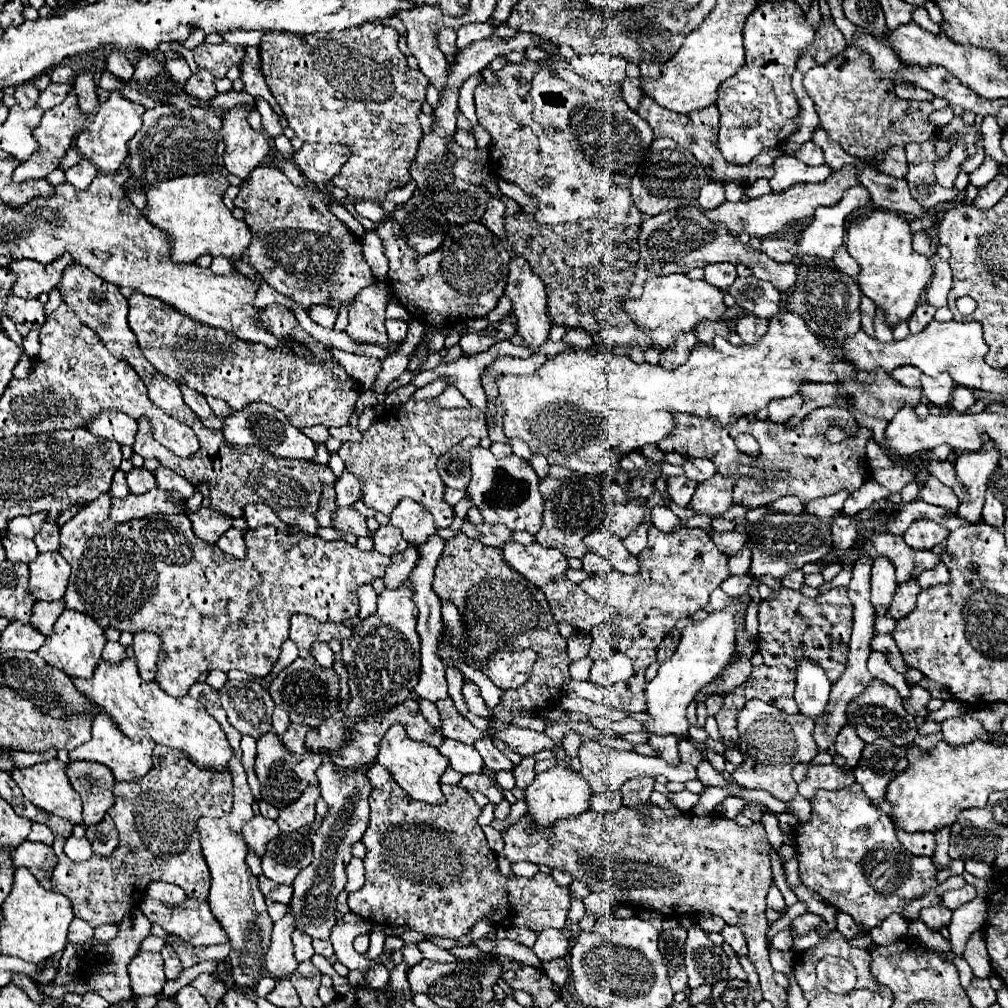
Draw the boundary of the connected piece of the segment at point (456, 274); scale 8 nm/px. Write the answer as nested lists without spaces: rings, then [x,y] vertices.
[[[384,220],[376,226],[376,234],[382,238],[384,252],[390,260],[388,286],[392,298],[410,312],[412,320],[432,328],[452,328],[458,322],[488,316],[496,308],[506,290],[510,254],[502,240],[488,232],[484,224],[468,222],[452,226],[440,250],[432,254],[416,254],[408,242],[402,242],[398,230],[396,220]]]

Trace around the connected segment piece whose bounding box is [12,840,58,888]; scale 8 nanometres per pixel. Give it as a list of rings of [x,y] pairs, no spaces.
[[[22,842],[16,850],[14,850],[14,858],[12,858],[14,866],[26,866],[36,878],[38,882],[48,888],[50,886],[50,874],[58,862],[52,846],[44,846],[42,842]]]

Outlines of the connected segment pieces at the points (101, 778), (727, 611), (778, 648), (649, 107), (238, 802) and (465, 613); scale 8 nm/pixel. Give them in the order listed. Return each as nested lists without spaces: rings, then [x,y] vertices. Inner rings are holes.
[[[70,762],[68,778],[72,788],[82,798],[84,824],[98,824],[108,812],[108,808],[114,804],[114,776],[110,768],[98,762]]]
[[[744,592],[740,596],[734,596],[732,602],[720,610],[720,612],[710,612],[704,620],[698,620],[682,630],[680,644],[674,652],[672,658],[662,662],[658,676],[648,682],[646,686],[646,702],[648,702],[648,714],[652,716],[648,726],[648,736],[658,734],[674,734],[678,738],[684,738],[688,734],[688,720],[686,720],[686,708],[698,694],[702,686],[706,686],[712,678],[720,674],[722,668],[728,666],[730,658],[736,652],[736,630],[740,624],[744,624],[744,618],[738,622],[736,614],[740,608],[746,608],[750,602],[750,596]]]
[[[782,588],[782,592],[772,592],[768,600],[760,602],[758,608],[760,620],[760,646],[758,652],[764,656],[764,664],[754,668],[750,678],[724,696],[724,704],[720,712],[714,716],[718,722],[718,730],[724,738],[738,742],[738,714],[748,700],[768,702],[786,714],[796,714],[798,706],[792,698],[792,690],[796,686],[796,662],[800,658],[812,658],[822,670],[828,674],[830,682],[836,682],[846,668],[846,652],[852,632],[852,602],[848,598],[846,588],[830,588],[816,598],[806,598],[800,592]]]
[[[644,96],[640,100],[640,108],[638,108],[638,116],[644,118],[652,130],[654,130],[654,136],[656,138],[672,138],[674,142],[682,144],[686,150],[690,150],[700,162],[702,166],[706,168],[706,174],[716,180],[716,182],[736,182],[736,184],[752,184],[754,180],[758,178],[772,178],[774,170],[772,170],[772,164],[774,164],[774,158],[778,158],[782,152],[778,148],[774,150],[766,150],[766,154],[754,158],[750,164],[746,166],[736,166],[736,164],[728,164],[724,162],[720,150],[718,150],[718,124],[720,124],[720,114],[718,114],[718,108],[712,104],[708,106],[706,110],[696,110],[692,114],[676,114],[676,112],[670,112],[670,110],[664,110],[662,106],[658,106],[656,102],[652,102],[652,98]]]
[[[196,682],[190,688],[188,694],[204,704],[208,714],[222,726],[222,730],[224,730],[224,734],[226,734],[232,750],[234,750],[234,756],[228,762],[228,772],[232,774],[232,780],[234,780],[234,806],[232,806],[232,812],[224,818],[218,818],[218,820],[212,820],[212,818],[206,818],[206,816],[198,818],[198,832],[200,832],[202,852],[204,852],[206,864],[208,864],[210,874],[212,874],[208,904],[210,904],[212,914],[220,920],[220,924],[228,932],[228,942],[232,946],[232,952],[228,956],[230,966],[232,966],[232,978],[234,978],[238,988],[248,988],[248,986],[254,986],[258,982],[258,978],[266,974],[264,972],[264,956],[268,952],[270,934],[272,934],[272,920],[266,912],[264,894],[260,894],[258,880],[250,872],[250,868],[246,866],[248,848],[244,846],[244,838],[242,838],[242,832],[240,832],[242,826],[254,816],[252,806],[250,806],[254,796],[250,792],[250,786],[246,782],[246,772],[242,768],[240,732],[226,722],[224,708],[220,706],[220,692],[214,690],[206,682]]]
[[[456,534],[452,540],[446,540],[442,558],[438,560],[434,572],[434,592],[440,602],[450,600],[464,624],[468,626],[468,634],[476,638],[476,646],[468,646],[468,654],[480,662],[480,658],[488,658],[492,650],[536,650],[538,660],[534,664],[532,676],[520,690],[506,690],[500,702],[490,708],[492,716],[488,718],[488,730],[484,736],[492,738],[496,730],[504,730],[514,724],[518,716],[540,716],[546,710],[558,708],[560,698],[564,694],[564,684],[570,682],[570,658],[566,654],[566,638],[560,636],[558,626],[552,618],[552,608],[544,598],[544,592],[526,578],[520,578],[516,570],[510,570],[504,564],[500,548],[484,546],[468,538],[466,534]]]

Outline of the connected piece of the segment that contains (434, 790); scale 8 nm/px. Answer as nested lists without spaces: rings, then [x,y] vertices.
[[[392,724],[388,728],[388,732],[384,734],[384,738],[380,740],[378,750],[380,752],[376,756],[376,762],[392,772],[392,776],[396,778],[400,788],[404,788],[410,798],[422,800],[428,804],[442,804],[444,802],[444,794],[440,790],[440,776],[448,768],[448,758],[444,758],[438,748],[422,744],[422,742],[412,742],[412,738],[408,738],[404,726]]]

